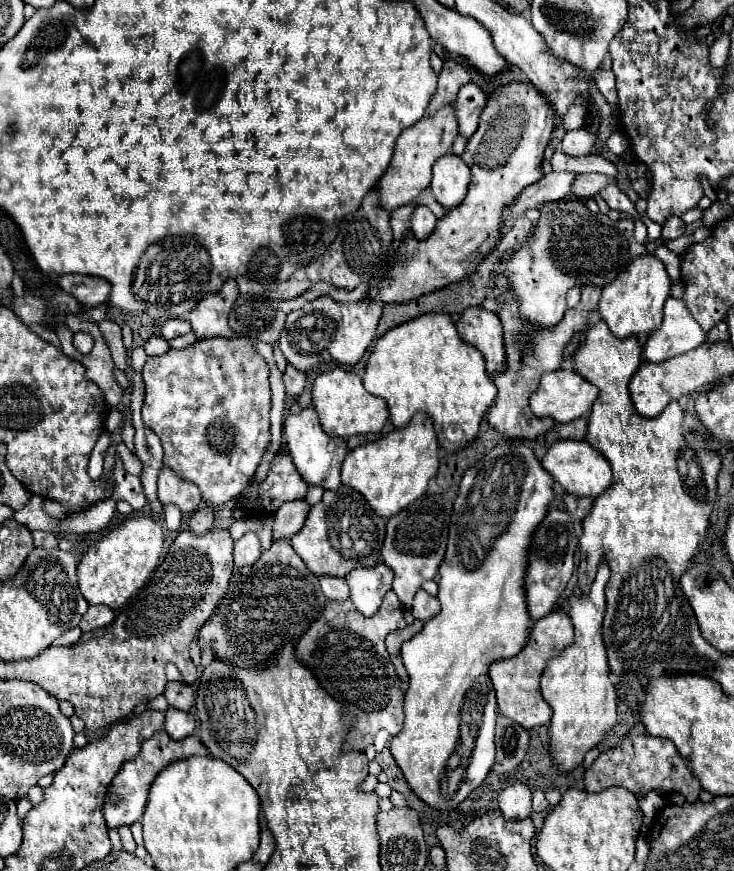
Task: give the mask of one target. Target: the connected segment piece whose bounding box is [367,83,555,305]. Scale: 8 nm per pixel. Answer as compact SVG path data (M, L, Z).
M511 83L495 93L481 113L479 129L467 141L461 159L471 169L469 191L463 203L437 221L433 233L417 239L409 229L401 245L391 251L385 277L367 291L369 301L407 303L421 295L463 281L475 273L475 267L495 249L503 235L503 209L519 193L543 177L541 161L553 131L555 111L533 85Z

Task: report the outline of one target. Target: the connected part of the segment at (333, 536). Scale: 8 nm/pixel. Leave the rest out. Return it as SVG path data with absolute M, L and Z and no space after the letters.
M341 485L335 493L323 493L323 499L309 509L303 529L295 533L289 543L313 575L345 577L355 567L377 565L381 561L383 539L385 519L377 517L355 489Z

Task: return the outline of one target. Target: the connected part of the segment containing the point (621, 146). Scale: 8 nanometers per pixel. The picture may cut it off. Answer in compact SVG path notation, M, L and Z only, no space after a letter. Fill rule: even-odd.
M613 131L611 137L605 141L605 145L607 145L607 149L611 149L611 153L615 153L617 157L621 157L623 151L629 147L629 141L627 141L627 137L623 133Z

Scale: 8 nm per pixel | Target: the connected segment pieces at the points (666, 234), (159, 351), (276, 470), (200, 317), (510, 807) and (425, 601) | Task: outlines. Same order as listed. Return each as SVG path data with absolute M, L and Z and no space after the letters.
M671 217L671 221L667 221L667 225L663 225L663 233L661 239L669 241L669 239L677 239L685 233L685 223L681 221L681 217Z
M151 337L145 345L147 355L163 355L169 351L169 343L163 337Z
M281 453L273 459L271 469L261 483L251 477L247 489L243 489L243 495L239 495L239 499L257 501L257 507L251 507L253 511L249 511L249 515L273 515L281 503L305 499L307 489L309 485L299 477L299 473L295 473L291 457L287 457L287 453Z
M235 279L225 281L223 289L215 295L203 297L195 309L187 315L191 323L191 331L197 335L197 339L209 339L209 337L241 337L239 333L231 331L227 325L229 311L239 297Z
M515 783L515 785L507 787L499 795L499 809L511 821L531 817L531 813L533 813L533 807L531 807L531 789L527 785L523 785L523 783Z
M419 589L417 595L415 595L415 599L413 599L411 613L413 613L415 619L429 621L431 617L435 617L439 613L439 599L431 597L429 593L425 593L423 589Z

